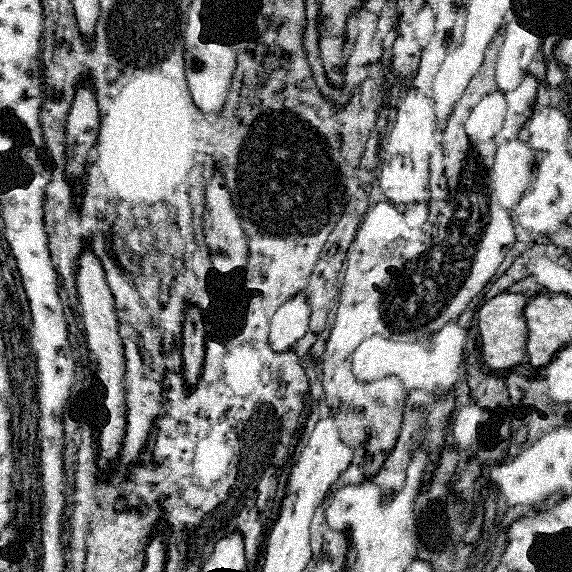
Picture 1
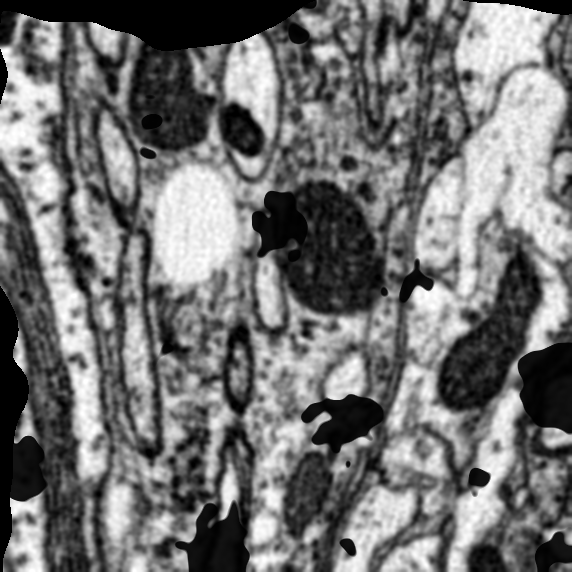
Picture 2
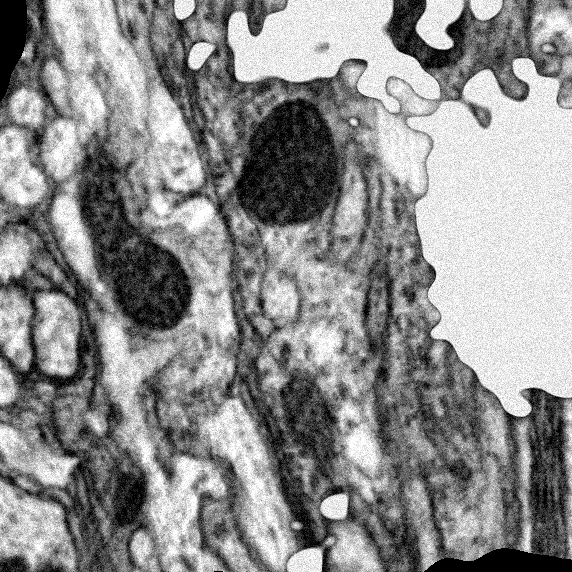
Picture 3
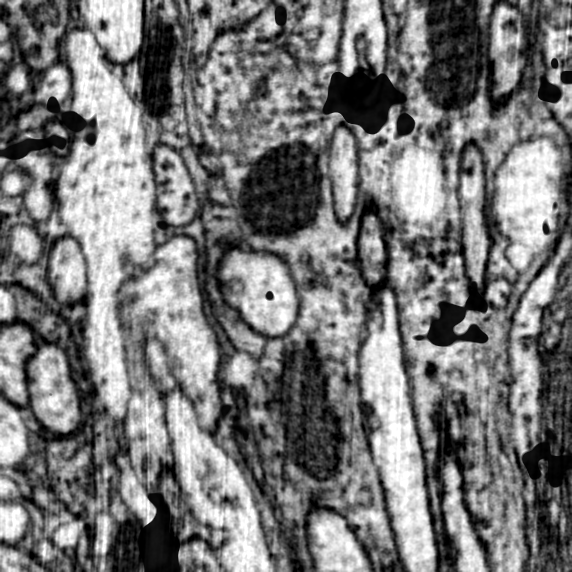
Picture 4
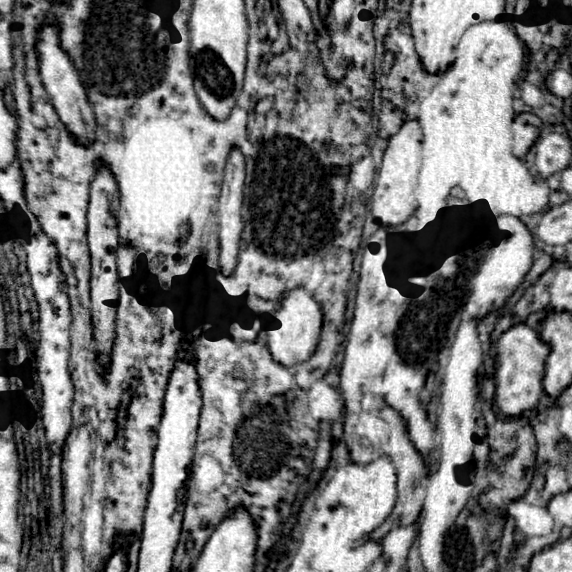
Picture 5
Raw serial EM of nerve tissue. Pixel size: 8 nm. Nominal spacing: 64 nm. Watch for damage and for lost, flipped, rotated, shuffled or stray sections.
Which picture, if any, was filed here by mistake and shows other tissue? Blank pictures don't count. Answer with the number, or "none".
none

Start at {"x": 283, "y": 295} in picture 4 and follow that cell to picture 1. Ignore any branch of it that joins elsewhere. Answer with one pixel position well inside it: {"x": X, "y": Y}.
{"x": 290, "y": 323}

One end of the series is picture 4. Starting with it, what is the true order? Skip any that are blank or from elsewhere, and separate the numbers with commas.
4, 5, 2, 3, 1

